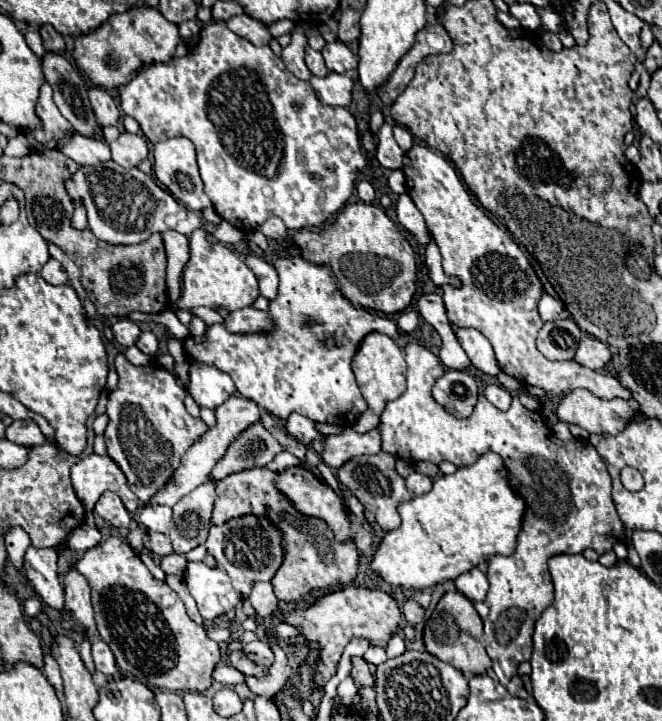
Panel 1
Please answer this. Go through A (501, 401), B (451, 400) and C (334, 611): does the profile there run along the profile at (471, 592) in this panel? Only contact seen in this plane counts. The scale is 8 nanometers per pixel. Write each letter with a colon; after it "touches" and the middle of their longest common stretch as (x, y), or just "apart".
A: apart
B: apart
C: apart

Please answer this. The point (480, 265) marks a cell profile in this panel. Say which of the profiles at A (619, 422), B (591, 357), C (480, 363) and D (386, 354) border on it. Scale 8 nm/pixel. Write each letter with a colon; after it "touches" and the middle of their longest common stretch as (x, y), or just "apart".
A: touches (594, 394)
B: touches (586, 367)
C: touches (488, 342)
D: apart

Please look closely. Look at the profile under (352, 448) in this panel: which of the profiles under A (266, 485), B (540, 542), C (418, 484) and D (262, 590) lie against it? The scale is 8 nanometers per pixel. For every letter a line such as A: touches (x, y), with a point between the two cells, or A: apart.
A: apart
B: touches (380, 438)
C: apart
D: apart

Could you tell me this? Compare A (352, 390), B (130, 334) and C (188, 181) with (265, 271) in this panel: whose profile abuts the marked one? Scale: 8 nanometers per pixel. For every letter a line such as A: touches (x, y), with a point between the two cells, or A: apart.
A: touches (278, 280)
B: apart
C: apart

